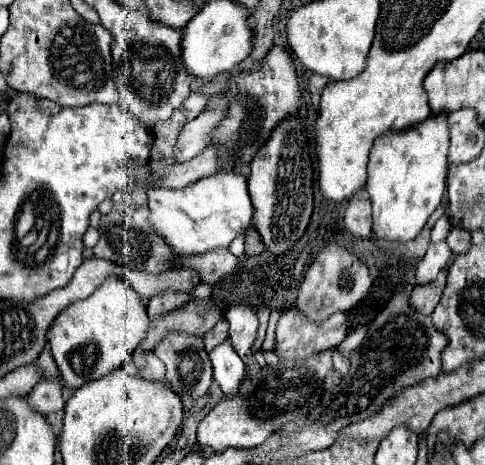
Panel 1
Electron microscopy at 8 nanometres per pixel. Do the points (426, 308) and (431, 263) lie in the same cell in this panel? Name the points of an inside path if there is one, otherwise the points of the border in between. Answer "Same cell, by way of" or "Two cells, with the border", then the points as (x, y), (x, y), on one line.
Two cells, with the border (415, 285), (425, 286), (426, 284), (430, 284), (430, 282), (433, 282), (437, 278), (437, 275), (443, 269), (447, 269)

